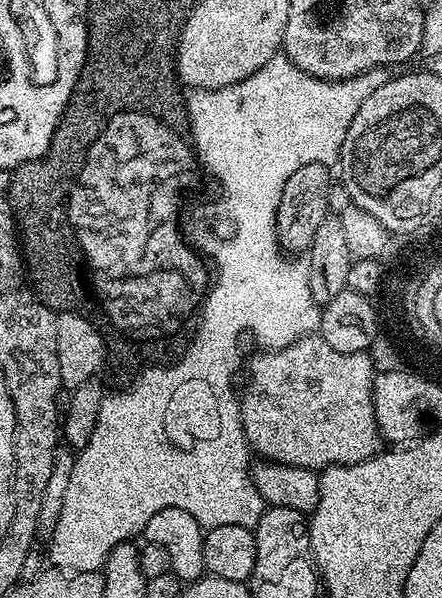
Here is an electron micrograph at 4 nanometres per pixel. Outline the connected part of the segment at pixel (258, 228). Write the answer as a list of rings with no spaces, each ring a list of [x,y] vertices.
[[[277,55],[263,65],[254,75],[242,79],[235,84],[235,88],[226,89],[219,93],[200,93],[194,96],[191,102],[192,118],[196,124],[196,138],[200,142],[200,150],[204,155],[204,160],[211,165],[220,177],[227,182],[227,189],[232,193],[229,197],[231,214],[235,214],[236,225],[239,230],[231,234],[227,239],[220,239],[216,245],[216,269],[220,272],[220,282],[213,284],[207,290],[206,296],[202,301],[202,312],[204,318],[200,321],[200,330],[196,333],[196,338],[192,341],[192,346],[184,353],[181,361],[176,361],[173,365],[156,365],[153,369],[148,369],[139,374],[136,382],[129,389],[124,389],[121,393],[109,392],[102,403],[102,411],[98,411],[98,423],[94,423],[94,431],[86,443],[75,454],[73,470],[70,472],[70,483],[66,486],[65,502],[62,503],[61,515],[58,516],[55,529],[50,533],[52,542],[48,545],[48,557],[53,566],[70,573],[81,573],[90,571],[91,573],[103,570],[104,561],[114,551],[114,547],[131,542],[132,537],[140,537],[143,534],[146,523],[158,511],[166,507],[178,507],[178,511],[187,511],[189,515],[194,515],[198,523],[205,530],[214,527],[246,527],[255,530],[258,519],[265,511],[266,503],[262,495],[254,487],[252,474],[250,472],[250,450],[247,441],[244,439],[244,428],[240,422],[240,403],[238,393],[232,390],[232,376],[236,373],[236,368],[240,365],[240,349],[236,344],[240,341],[240,333],[247,329],[252,329],[252,333],[261,341],[263,348],[268,351],[285,349],[292,345],[300,337],[306,337],[315,334],[320,327],[320,315],[322,306],[316,302],[310,293],[310,283],[308,282],[308,267],[303,260],[291,261],[285,250],[280,244],[279,238],[276,237],[276,212],[282,199],[282,191],[286,187],[286,179],[298,171],[298,167],[306,167],[306,163],[322,163],[329,167],[335,166],[340,159],[342,143],[346,139],[346,131],[350,131],[350,123],[354,123],[354,115],[358,115],[360,103],[360,81],[353,77],[348,81],[324,81],[320,77],[310,75],[291,61],[287,55]]]

